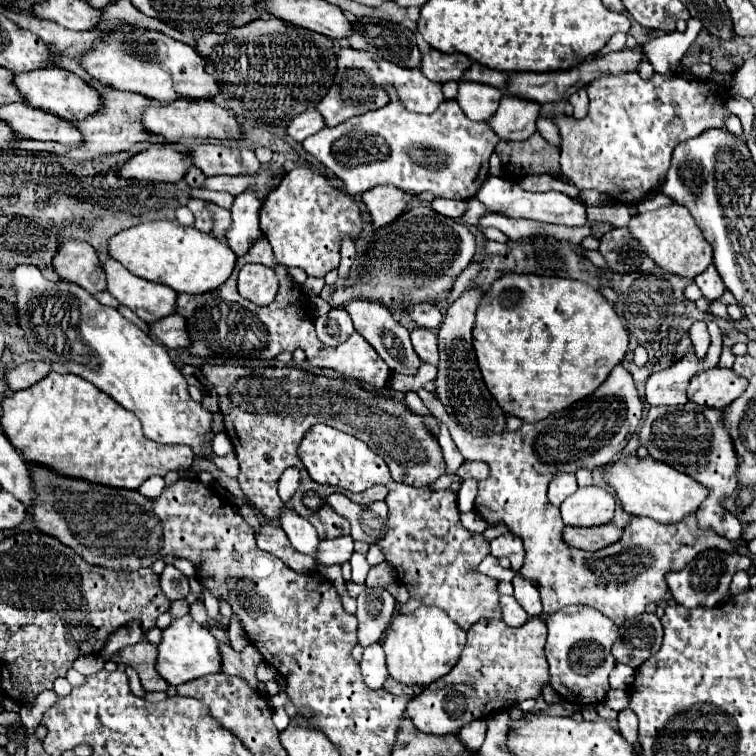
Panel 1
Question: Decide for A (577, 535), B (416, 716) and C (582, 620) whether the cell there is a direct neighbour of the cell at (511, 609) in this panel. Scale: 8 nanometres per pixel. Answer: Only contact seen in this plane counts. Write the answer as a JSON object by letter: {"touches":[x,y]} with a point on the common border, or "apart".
{"A":"apart","B":{"touches":[512,625]},"C":"apart"}

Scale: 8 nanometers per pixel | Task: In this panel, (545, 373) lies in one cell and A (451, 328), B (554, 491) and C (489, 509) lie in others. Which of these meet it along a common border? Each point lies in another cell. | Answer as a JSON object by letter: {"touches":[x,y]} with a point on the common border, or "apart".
{"A":{"touches":[477,360]},"B":"apart","C":{"touches":[577,400]}}

